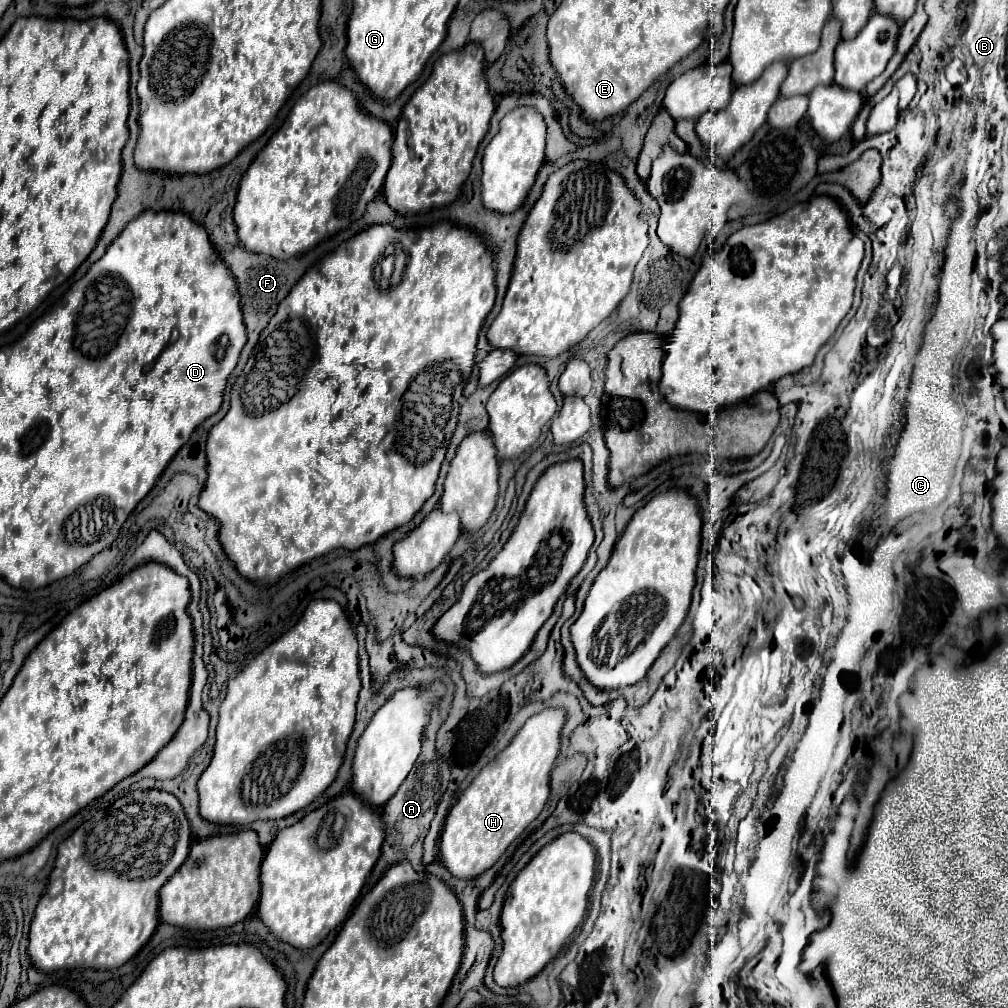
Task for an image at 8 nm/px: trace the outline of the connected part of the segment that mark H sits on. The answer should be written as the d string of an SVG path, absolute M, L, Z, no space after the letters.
M544 709L532 715L512 743L500 751L462 791L446 815L440 835L440 861L458 879L474 879L488 871L508 845L540 815L550 793L550 771L560 751L564 711Z

